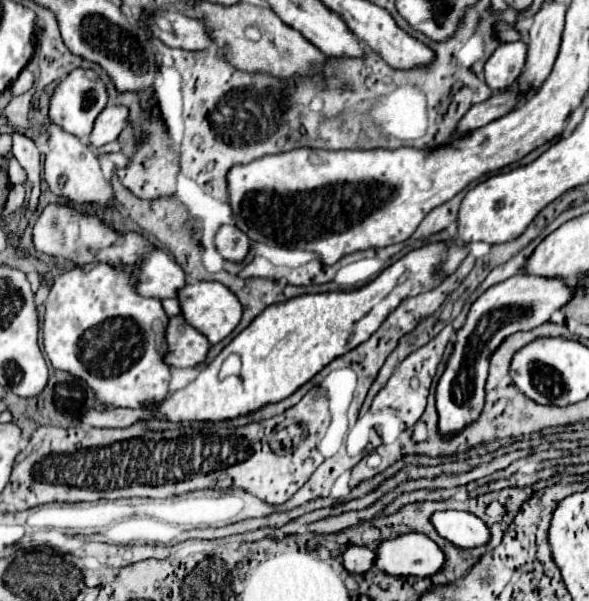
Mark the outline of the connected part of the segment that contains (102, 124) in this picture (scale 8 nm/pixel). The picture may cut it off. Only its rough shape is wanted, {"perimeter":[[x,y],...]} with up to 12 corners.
{"perimeter":[[108,105],[90,133],[90,147],[106,145],[128,125],[128,107]]}

